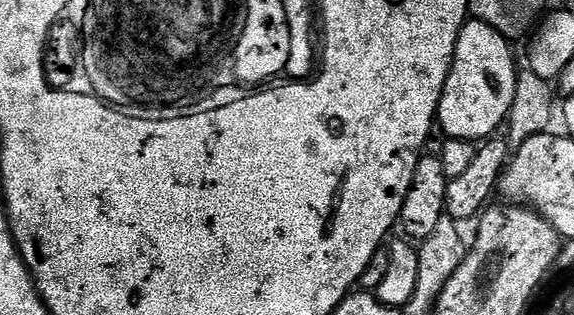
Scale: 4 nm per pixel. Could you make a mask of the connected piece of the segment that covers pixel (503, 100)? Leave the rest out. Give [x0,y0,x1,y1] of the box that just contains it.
[438,22,516,140]

